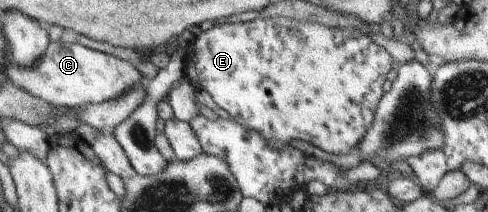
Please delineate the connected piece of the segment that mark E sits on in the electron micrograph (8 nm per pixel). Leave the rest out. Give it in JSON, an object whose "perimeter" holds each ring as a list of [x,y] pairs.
{"perimeter":[[[258,18],[252,22],[238,22],[234,24],[216,24],[211,30],[201,32],[192,43],[194,58],[191,61],[191,67],[188,70],[189,77],[195,81],[197,87],[207,91],[213,97],[214,101],[224,110],[226,110],[238,124],[244,124],[252,132],[258,130],[266,142],[276,148],[284,150],[288,148],[292,140],[306,141],[327,153],[334,155],[347,155],[350,152],[356,153],[366,134],[372,130],[374,120],[377,119],[377,113],[381,107],[382,100],[385,99],[384,86],[388,80],[388,74],[394,70],[394,57],[392,54],[376,44],[368,34],[364,34],[360,29],[342,29],[332,27],[317,21],[295,20],[294,18]]]}

